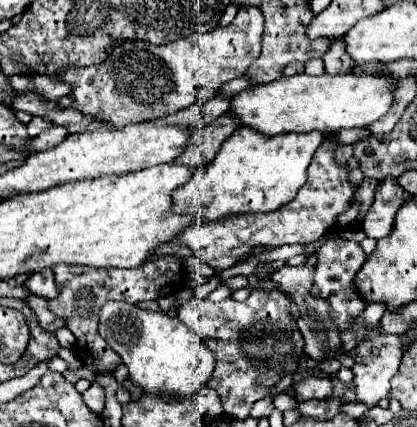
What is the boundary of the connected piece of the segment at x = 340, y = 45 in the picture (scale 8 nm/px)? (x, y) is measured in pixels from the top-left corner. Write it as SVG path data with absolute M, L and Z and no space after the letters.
M344 38L332 40L332 44L328 46L328 52L322 56L328 74L344 74L350 72L350 68L354 66L354 62L348 58L348 52L344 52L344 48L346 48Z

